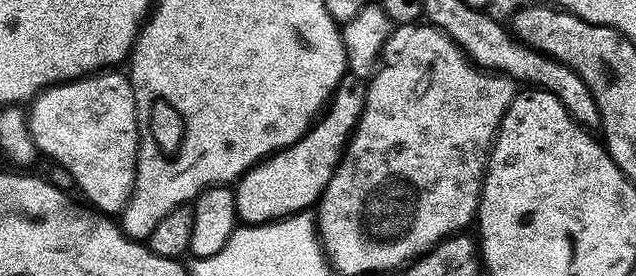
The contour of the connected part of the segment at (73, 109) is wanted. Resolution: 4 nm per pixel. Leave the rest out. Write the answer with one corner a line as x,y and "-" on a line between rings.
109,68
99,74
89,74
86,78
76,78
73,82
60,82
56,86
49,86
47,90
41,90
31,99
31,106
32,110
27,111
28,127
37,151
43,157
45,154
53,158
76,181
77,188
89,198
87,201
99,213
119,215
132,195
136,179
136,153
140,143
134,88
127,73

